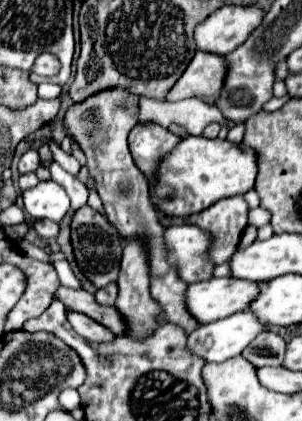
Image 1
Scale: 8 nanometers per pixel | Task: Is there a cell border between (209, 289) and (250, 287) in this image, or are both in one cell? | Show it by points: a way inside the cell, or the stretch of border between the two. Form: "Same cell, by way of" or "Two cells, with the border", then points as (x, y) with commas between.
Same cell, by way of (229, 295)

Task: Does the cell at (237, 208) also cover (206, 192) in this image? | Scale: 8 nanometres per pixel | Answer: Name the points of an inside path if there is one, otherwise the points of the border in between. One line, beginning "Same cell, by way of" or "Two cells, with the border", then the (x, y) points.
Two cells, with the border (185, 219), (192, 216), (192, 214), (203, 212), (212, 204), (218, 202), (218, 200), (243, 195)

